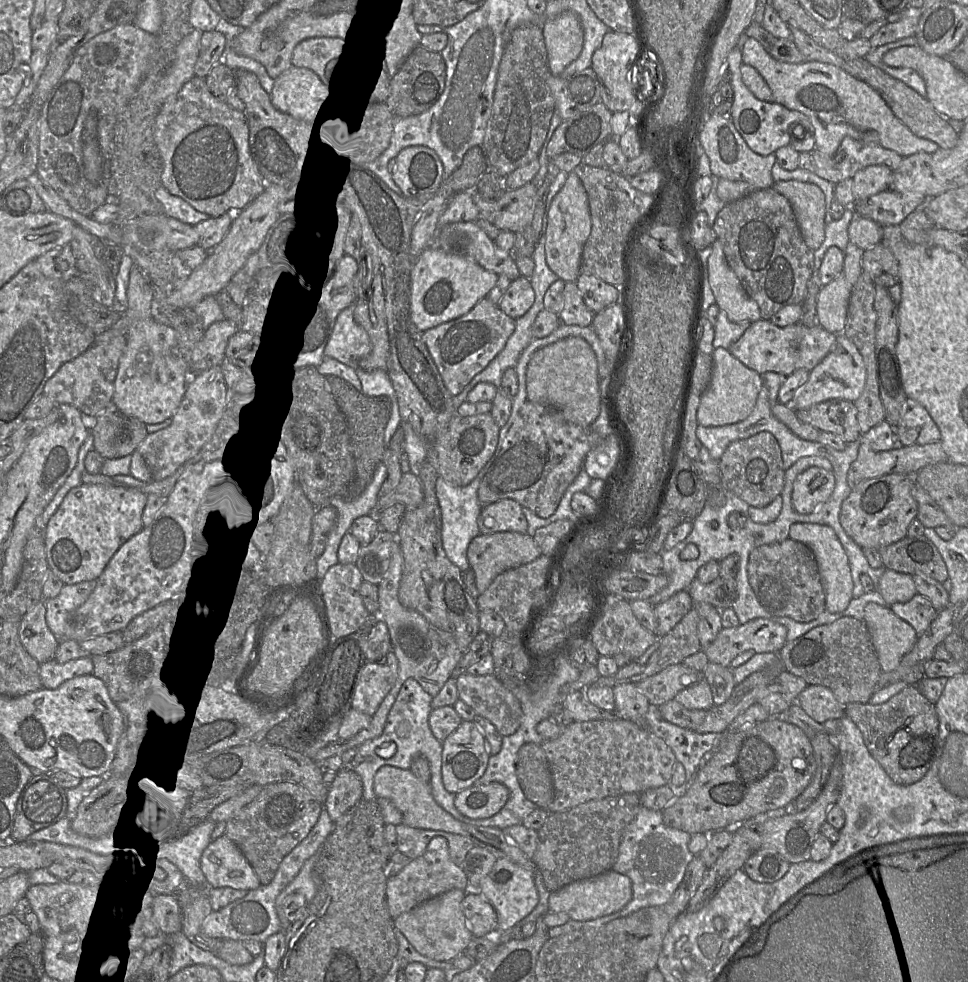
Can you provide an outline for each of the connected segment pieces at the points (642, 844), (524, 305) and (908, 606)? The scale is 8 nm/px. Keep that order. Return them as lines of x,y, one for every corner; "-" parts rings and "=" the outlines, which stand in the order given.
641,806
635,819
624,831
618,857
611,868
630,878
633,891
631,901
621,910
609,915
585,921
570,919
563,925
549,928
549,937
556,937
576,930
599,928
641,908
666,904
683,880
688,864
695,857
689,850
691,837
692,835
685,831
667,827
663,822
662,811
650,810
=
520,276
511,281
498,307
514,320
523,316
533,305
535,293
530,279
=
919,594
908,602
895,603
889,607
895,615
914,628
918,637
927,631
938,614
931,601

